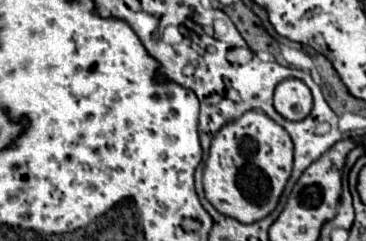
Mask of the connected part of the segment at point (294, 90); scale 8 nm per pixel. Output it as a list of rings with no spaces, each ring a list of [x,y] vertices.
[[[288,78],[276,86],[274,108],[286,120],[304,120],[312,110],[312,94],[304,82]]]

